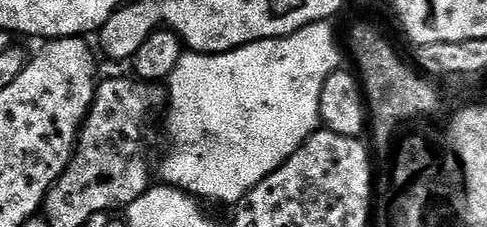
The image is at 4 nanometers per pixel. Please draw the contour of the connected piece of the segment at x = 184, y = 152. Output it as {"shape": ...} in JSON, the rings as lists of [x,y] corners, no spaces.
{"shape":[[[329,22],[308,24],[305,36],[305,88],[293,85],[292,36],[278,36],[276,40],[251,42],[230,52],[186,51],[179,66],[167,81],[167,105],[169,104],[169,153],[159,164],[159,176],[169,184],[202,196],[205,200],[222,200],[235,206],[267,174],[279,170],[307,138],[322,127],[319,98],[323,86],[333,72],[342,67],[341,52],[337,49],[334,25]]]}

